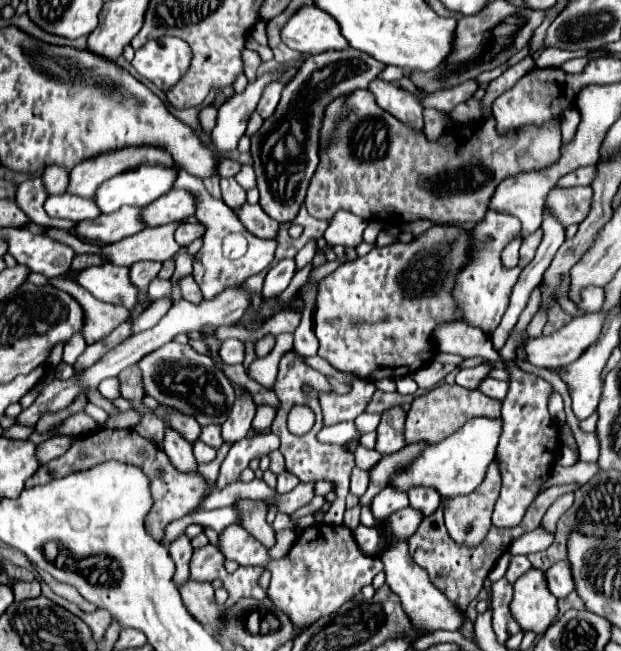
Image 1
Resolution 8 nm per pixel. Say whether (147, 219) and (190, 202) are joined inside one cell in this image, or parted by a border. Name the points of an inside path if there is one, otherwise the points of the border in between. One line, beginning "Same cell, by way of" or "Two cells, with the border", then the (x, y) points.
Same cell, by way of (187, 203)

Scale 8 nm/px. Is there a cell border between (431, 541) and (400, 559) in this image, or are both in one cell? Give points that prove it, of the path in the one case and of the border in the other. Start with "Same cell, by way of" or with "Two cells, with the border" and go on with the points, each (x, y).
Two cells, with the border (408, 539), (409, 550), (413, 560), (426, 573), (429, 573), (430, 581), (456, 606), (456, 609), (465, 614)

